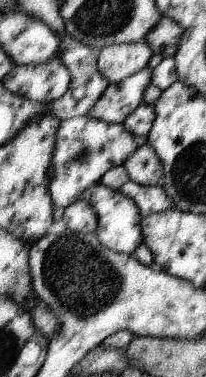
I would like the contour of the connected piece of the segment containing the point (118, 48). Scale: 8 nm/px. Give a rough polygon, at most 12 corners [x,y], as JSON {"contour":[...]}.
{"contour":[[145,40],[105,46],[98,72],[118,84],[148,67]]}

